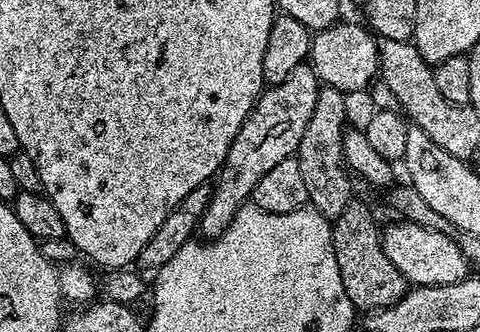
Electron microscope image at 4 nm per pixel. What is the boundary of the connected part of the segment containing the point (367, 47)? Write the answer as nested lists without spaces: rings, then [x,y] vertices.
[[[338,22],[314,31],[309,42],[309,59],[318,81],[326,88],[346,94],[361,92],[370,87],[379,76],[378,37],[364,23]]]

